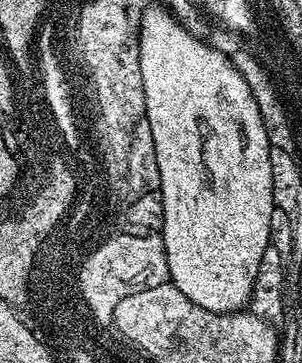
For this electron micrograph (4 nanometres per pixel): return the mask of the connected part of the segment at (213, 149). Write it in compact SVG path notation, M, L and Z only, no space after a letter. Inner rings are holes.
M168 22L168 26L148 26L148 50L144 50L144 80L148 94L148 108L151 114L152 129L155 130L155 152L158 167L164 180L164 200L167 210L168 251L165 259L168 262L168 277L173 286L177 286L182 296L189 298L194 304L206 308L215 314L234 314L243 311L249 305L254 280L258 276L258 264L262 264L262 256L270 248L268 237L272 234L272 214L274 205L272 198L272 182L270 168L270 150L266 129L263 127L262 115L251 95L250 86L235 67L229 55L222 53L215 45L200 41L190 35L178 22ZM164 38L176 38L176 50L180 50L180 38L184 38L184 54L164 54L160 46L164 46Z

